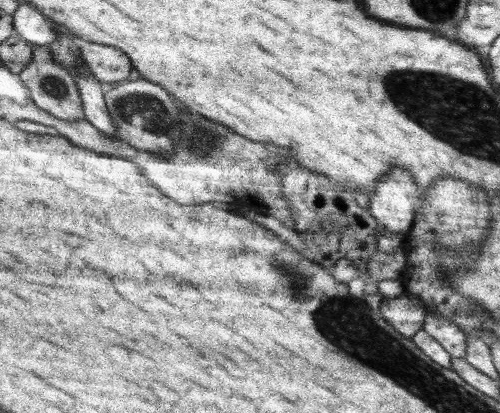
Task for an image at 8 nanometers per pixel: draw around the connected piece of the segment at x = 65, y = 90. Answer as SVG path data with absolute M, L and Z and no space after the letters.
M28 43L32 46L34 56L25 68L26 70L21 71L18 75L21 77L23 84L26 84L26 87L30 89L30 96L34 99L34 103L61 120L75 122L85 119L84 102L80 96L75 78L54 61L54 57L47 46Z

